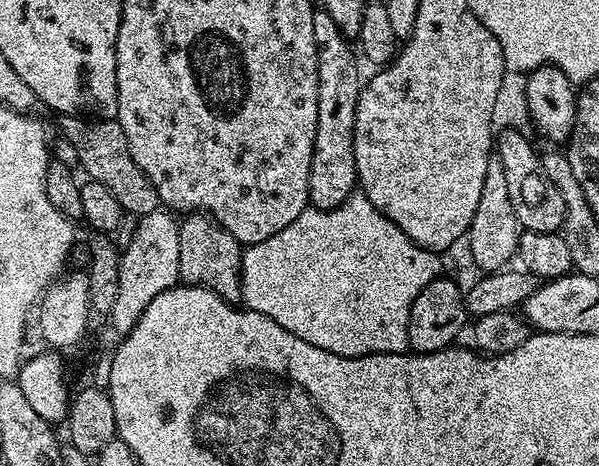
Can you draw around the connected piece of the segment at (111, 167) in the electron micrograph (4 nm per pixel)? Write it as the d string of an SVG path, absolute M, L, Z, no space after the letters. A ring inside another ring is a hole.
M72 114L60 115L56 120L60 133L75 148L77 166L85 169L92 181L103 184L103 188L107 188L107 192L119 200L126 215L140 216L158 209L157 189L135 164L131 148L127 148L127 136L123 136L123 128L116 120L90 120Z

